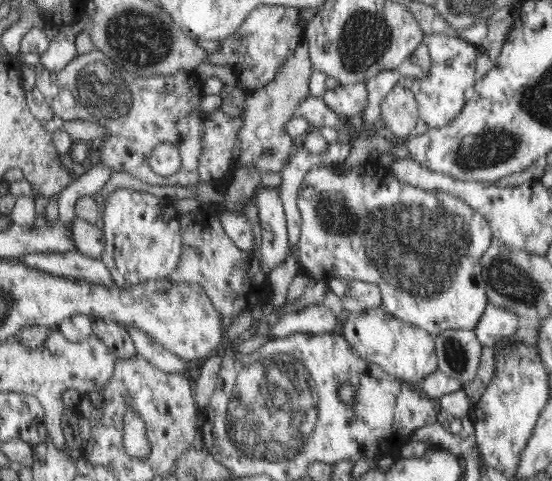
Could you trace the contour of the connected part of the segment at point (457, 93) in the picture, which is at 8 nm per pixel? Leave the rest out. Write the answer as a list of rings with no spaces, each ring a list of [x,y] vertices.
[[[424,34],[424,42],[431,55],[429,74],[421,79],[400,75],[399,85],[414,92],[418,102],[418,116],[430,128],[443,128],[462,112],[463,105],[476,83],[477,46],[449,34]]]

